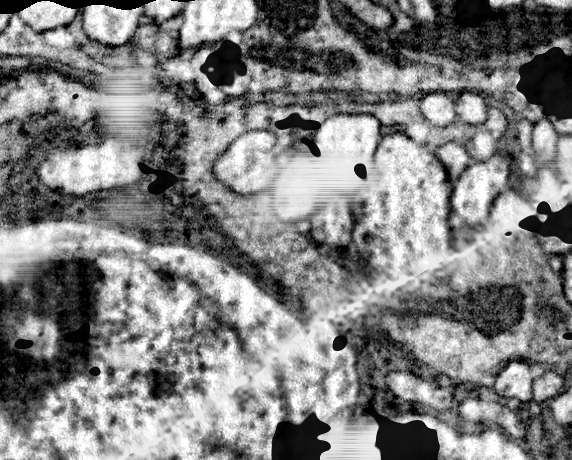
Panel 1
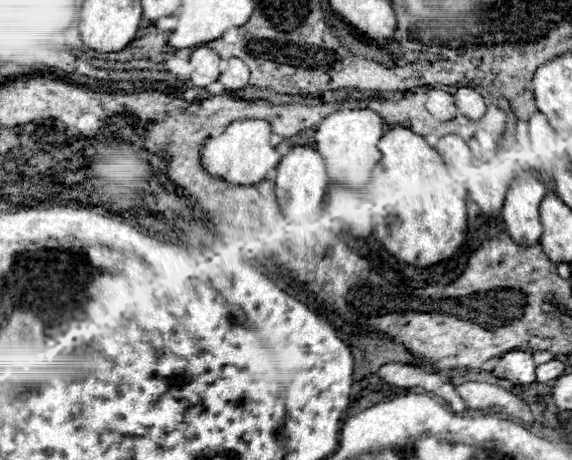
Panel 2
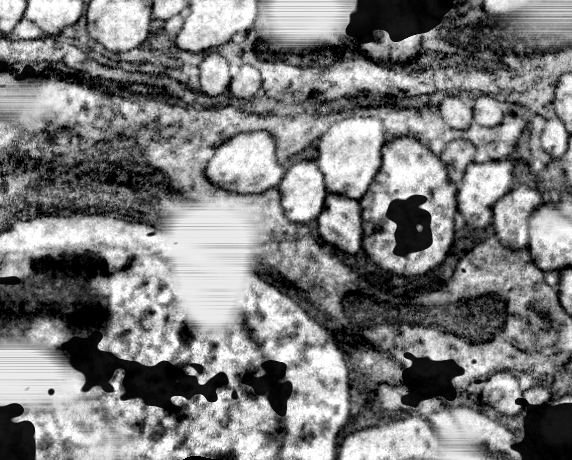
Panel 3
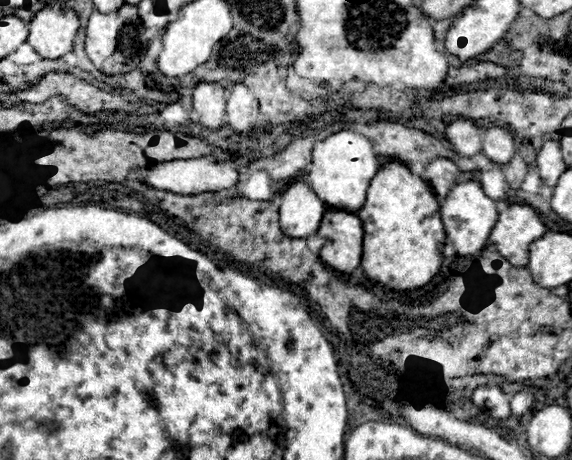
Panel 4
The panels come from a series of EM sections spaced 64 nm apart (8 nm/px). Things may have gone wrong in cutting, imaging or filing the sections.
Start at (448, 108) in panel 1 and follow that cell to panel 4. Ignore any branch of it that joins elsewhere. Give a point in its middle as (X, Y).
(467, 139)

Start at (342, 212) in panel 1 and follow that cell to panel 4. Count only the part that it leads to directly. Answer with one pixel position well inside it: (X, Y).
(343, 248)

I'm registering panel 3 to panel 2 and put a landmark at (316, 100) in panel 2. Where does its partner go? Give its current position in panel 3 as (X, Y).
(324, 103)

